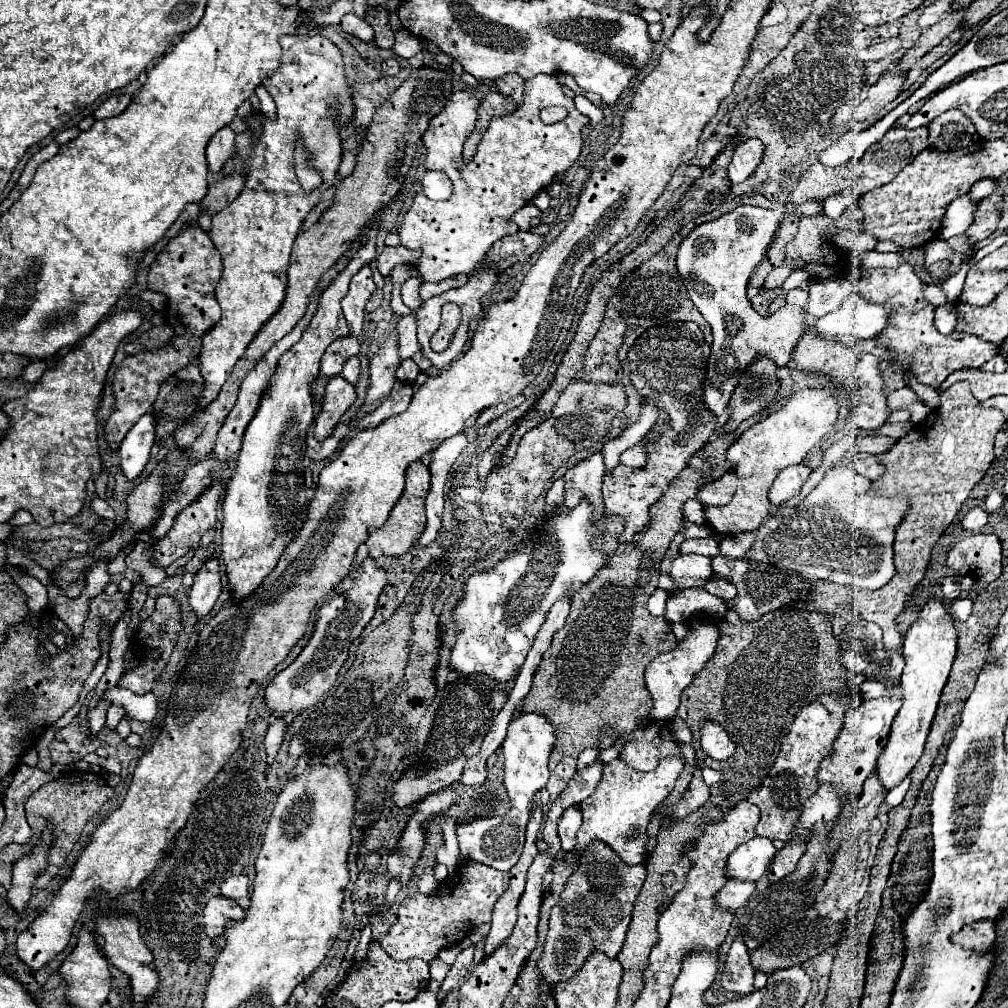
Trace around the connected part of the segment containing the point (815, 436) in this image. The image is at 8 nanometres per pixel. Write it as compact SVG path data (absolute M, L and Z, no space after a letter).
M837 385L811 387L795 391L789 401L767 419L749 427L733 447L727 451L727 459L735 463L733 471L739 477L739 487L729 503L729 507L705 507L707 523L719 535L737 535L743 531L759 529L759 525L769 517L771 503L767 501L767 491L775 477L789 465L803 463L807 453L829 433L839 415L839 389Z

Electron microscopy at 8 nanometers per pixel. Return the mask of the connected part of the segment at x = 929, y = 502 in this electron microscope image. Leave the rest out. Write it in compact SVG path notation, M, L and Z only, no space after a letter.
M967 381L955 383L945 393L941 393L941 405L937 407L937 411L925 423L915 425L907 437L899 439L893 451L879 455L887 471L881 479L873 481L871 493L891 495L907 491L911 499L911 509L905 521L897 527L895 535L895 579L891 579L881 591L843 591L841 585L808 579L813 589L797 607L819 613L833 613L839 607L853 603L867 621L873 621L883 629L883 641L889 647L889 653L897 651L901 645L901 635L895 617L907 609L913 591L925 577L931 549L935 547L937 539L953 523L971 489L983 479L983 475L991 467L995 459L995 435L1005 425L1005 415L997 409L983 409L981 403L971 395Z

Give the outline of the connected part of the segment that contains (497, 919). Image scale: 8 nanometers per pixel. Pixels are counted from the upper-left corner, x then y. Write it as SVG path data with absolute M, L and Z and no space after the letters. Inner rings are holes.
M535 807L533 817L527 825L527 841L525 841L525 849L519 857L519 861L513 865L513 869L509 871L511 879L509 879L509 887L507 891L501 895L501 899L495 903L495 911L493 911L493 919L491 919L491 931L485 937L485 953L489 955L491 951L495 951L513 931L515 921L517 921L517 903L521 899L521 893L525 889L525 875L527 869L531 867L535 855L539 853L535 841L537 841L537 833L541 827L543 815L541 815L541 807Z

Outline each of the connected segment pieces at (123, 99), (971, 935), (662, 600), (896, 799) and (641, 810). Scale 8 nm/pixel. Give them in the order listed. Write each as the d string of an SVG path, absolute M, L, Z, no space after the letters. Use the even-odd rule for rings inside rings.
M113 95L97 111L93 111L93 119L99 121L99 119L115 117L115 115L119 115L119 113L125 111L125 107L129 105L129 101L131 101L131 95Z
M993 921L971 923L969 927L963 927L961 933L953 935L953 941L971 949L989 949L995 943L995 923Z
M657 589L651 597L649 597L649 613L651 615L657 615L657 617L661 617L661 615L665 615L665 603L667 603L667 593L663 591L663 589Z
M905 777L897 787L893 787L893 789L887 793L887 797L885 797L885 805L887 805L889 809L897 807L897 805L903 801L903 797L905 797L905 793L907 793L909 785L911 785L911 781Z
M681 755L665 757L651 773L637 771L627 763L623 763L621 759L613 759L611 763L607 763L603 769L603 779L599 781L595 793L579 805L583 811L583 823L577 833L577 845L573 853L579 855L579 851L585 849L593 839L601 839L609 847L613 847L621 855L621 859L625 859L625 863L629 865L645 863L647 857L645 845L649 841L647 833L649 819L655 813L657 805L665 801L665 797L673 791L673 785L681 775L685 763L687 763L685 757ZM633 841L637 841L639 845L633 845Z

